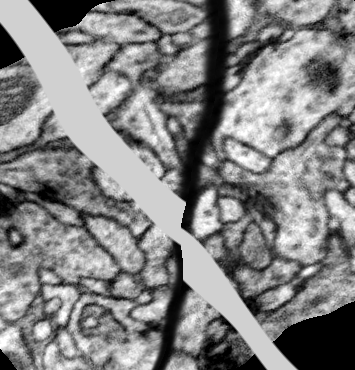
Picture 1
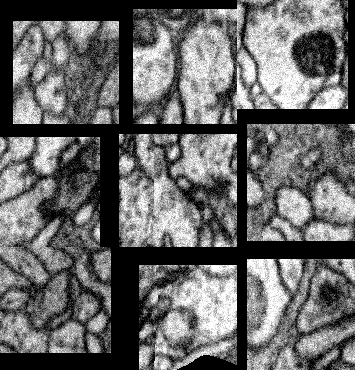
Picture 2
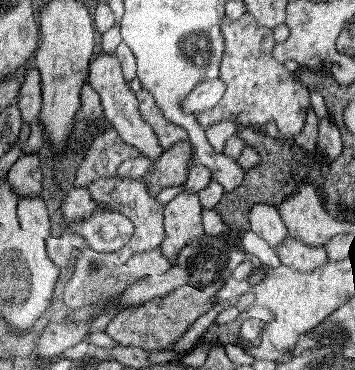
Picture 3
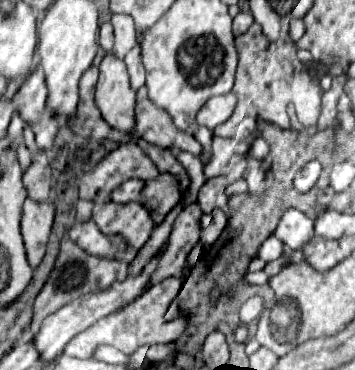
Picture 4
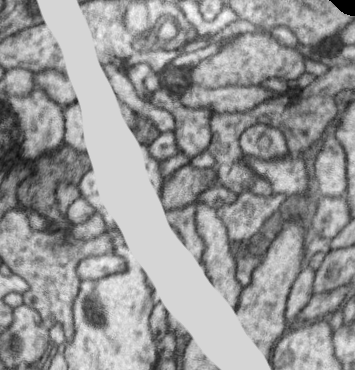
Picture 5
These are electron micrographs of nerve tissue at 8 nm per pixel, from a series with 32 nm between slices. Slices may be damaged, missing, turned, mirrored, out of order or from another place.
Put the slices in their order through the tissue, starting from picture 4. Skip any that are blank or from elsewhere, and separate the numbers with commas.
4, 2, 3, 5, 1

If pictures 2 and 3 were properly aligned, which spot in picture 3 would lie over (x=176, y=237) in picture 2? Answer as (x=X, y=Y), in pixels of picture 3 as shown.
(x=282, y=118)

